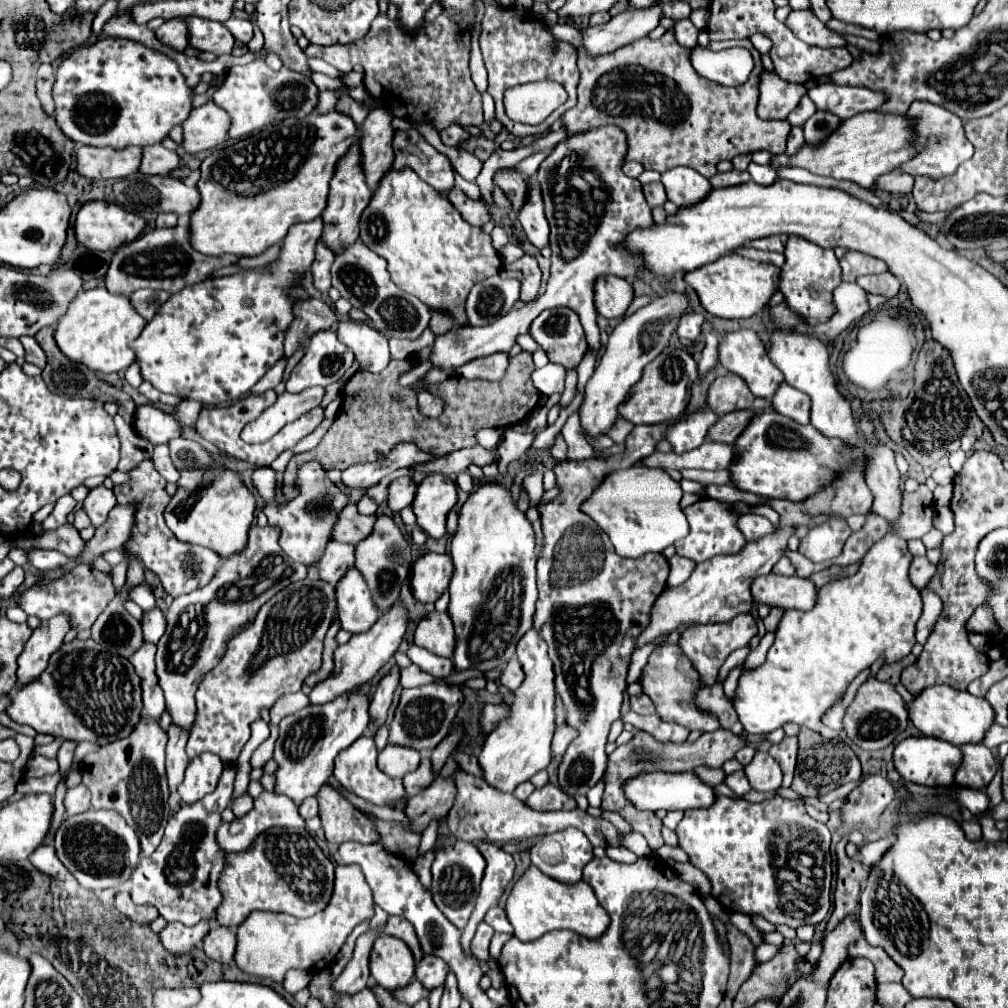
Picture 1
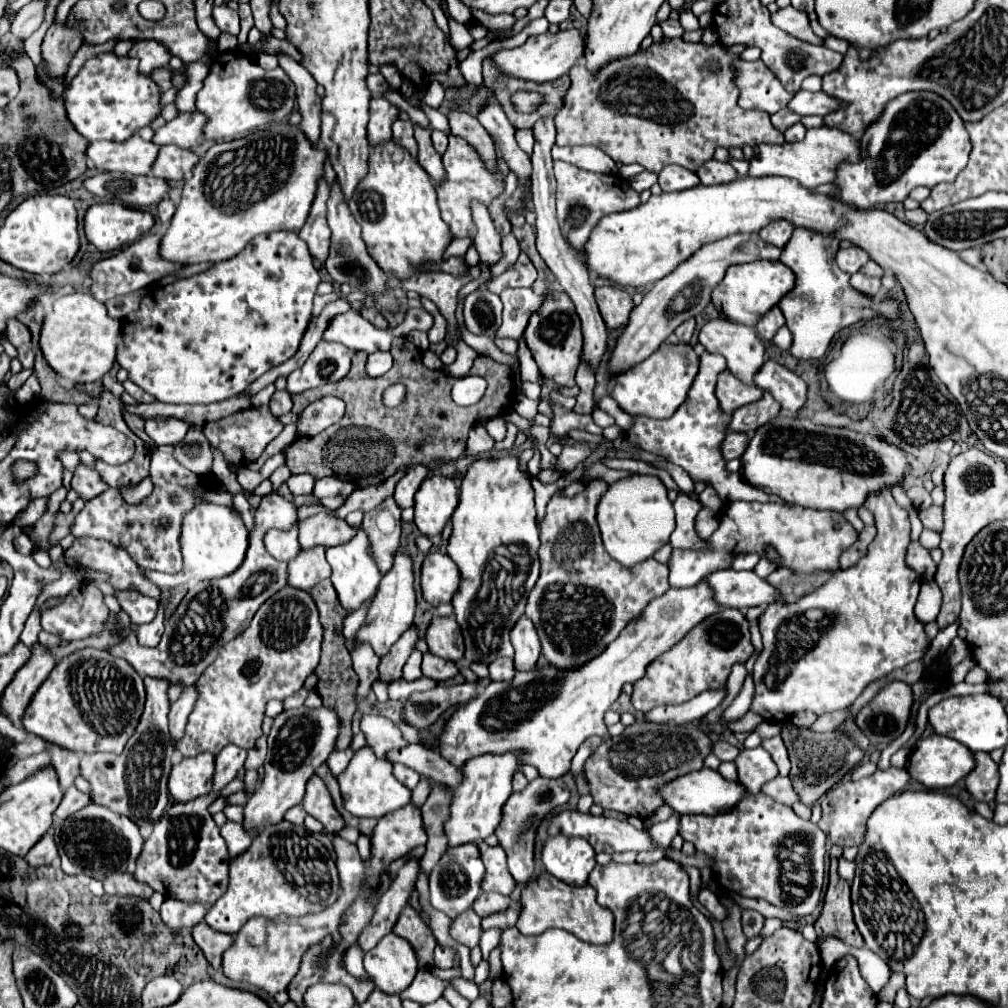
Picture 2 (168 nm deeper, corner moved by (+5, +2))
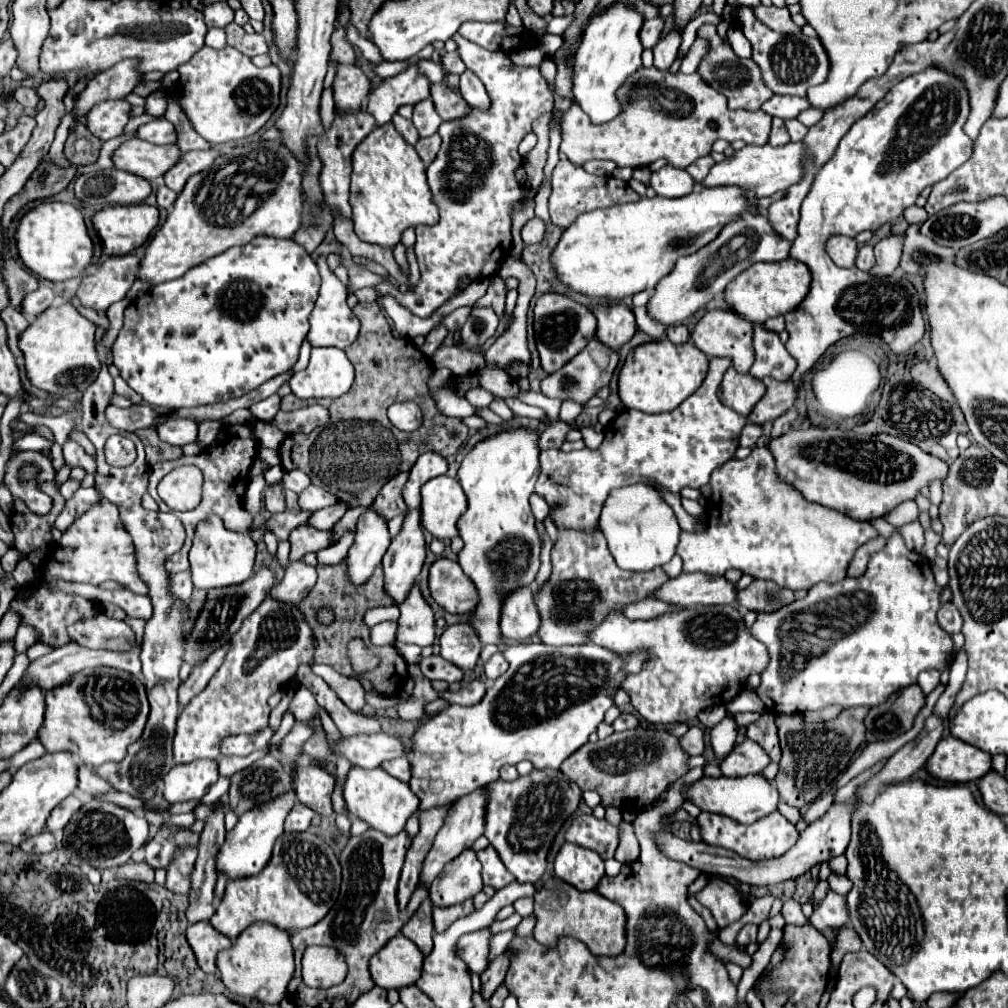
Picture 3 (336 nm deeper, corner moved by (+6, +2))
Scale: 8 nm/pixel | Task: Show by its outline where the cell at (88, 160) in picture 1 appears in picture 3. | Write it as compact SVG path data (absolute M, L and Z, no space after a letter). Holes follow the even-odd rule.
M139 138L123 142L113 154L113 166L117 170L131 172L145 180L161 178L181 156L181 150L175 144L157 146Z

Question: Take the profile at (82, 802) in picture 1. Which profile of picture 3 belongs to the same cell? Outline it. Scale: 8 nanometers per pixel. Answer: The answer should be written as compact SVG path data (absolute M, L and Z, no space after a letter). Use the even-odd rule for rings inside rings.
M75 796L65 798L65 800L51 812L51 816L49 816L49 820L47 820L47 830L49 830L49 832L63 830L65 824L71 820L71 816L73 816L79 808L81 808L79 798L75 798Z

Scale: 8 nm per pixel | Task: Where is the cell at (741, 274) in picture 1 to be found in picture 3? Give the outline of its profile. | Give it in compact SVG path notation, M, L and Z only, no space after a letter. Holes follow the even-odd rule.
M787 258L781 262L757 262L751 264L747 270L743 270L727 288L725 288L725 300L737 312L749 322L765 322L767 318L787 314L789 310L797 308L797 304L805 298L811 282L811 272L805 264Z

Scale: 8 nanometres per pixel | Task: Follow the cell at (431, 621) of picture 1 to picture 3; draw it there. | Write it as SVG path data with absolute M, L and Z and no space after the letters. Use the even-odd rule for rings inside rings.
M467 622L447 626L439 638L439 644L441 656L459 666L461 670L471 670L479 660L481 642L477 640L477 634L473 632L473 628L469 628Z

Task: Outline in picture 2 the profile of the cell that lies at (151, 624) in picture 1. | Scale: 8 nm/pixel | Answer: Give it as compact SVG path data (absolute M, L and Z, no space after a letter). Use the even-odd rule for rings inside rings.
M134 590L116 592L114 596L134 624L148 624L156 616L158 600L154 600L154 598L142 596L140 592L134 592Z

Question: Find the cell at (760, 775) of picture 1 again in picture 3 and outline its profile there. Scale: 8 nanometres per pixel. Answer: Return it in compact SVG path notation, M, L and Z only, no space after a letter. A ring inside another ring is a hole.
M745 740L739 746L733 748L733 752L723 760L721 772L725 776L749 776L749 774L761 774L769 766L771 758L765 754L761 746L753 740Z

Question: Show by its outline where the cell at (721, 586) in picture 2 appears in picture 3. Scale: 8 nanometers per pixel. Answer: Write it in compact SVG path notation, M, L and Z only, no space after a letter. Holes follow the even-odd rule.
M693 572L693 574L679 574L677 578L671 578L669 584L663 584L663 588L657 590L657 596L653 598L659 598L659 600L665 600L665 602L671 602L671 604L681 604L685 608L691 608L691 606L719 606L719 604L737 604L737 584L735 582L729 582L725 576L713 576L713 574L705 574L705 572Z

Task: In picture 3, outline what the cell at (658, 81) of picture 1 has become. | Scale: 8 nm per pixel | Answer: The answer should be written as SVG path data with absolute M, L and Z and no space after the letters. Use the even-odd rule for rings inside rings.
M641 66L617 90L617 100L621 104L621 116L617 116L615 120L605 122L605 124L593 124L589 120L589 116L585 116L585 112L575 102L565 112L565 116L561 118L561 146L559 146L559 150L573 164L579 166L587 160L601 158L601 160L613 160L613 162L617 162L617 166L639 168L639 166L649 166L655 160L663 158L675 168L687 168L689 164L693 164L693 160L707 156L711 152L711 144L715 140L721 140L721 138L727 142L743 140L743 142L755 144L755 146L763 146L769 140L771 116L767 112L763 112L763 110L755 110L755 112L729 110L725 96L719 94L717 90L713 90L709 84L705 84L699 74L681 74L681 72L671 74L669 70L659 70L655 66L651 66L651 68ZM711 122L715 122L717 126L711 128L709 126Z

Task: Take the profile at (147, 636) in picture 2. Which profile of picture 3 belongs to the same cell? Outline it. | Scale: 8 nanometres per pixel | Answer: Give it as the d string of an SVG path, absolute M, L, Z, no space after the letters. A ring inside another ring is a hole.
M189 570L185 572L179 572L179 574L173 574L169 578L169 594L181 602L187 602L191 598L191 590L193 590L193 584L189 580Z

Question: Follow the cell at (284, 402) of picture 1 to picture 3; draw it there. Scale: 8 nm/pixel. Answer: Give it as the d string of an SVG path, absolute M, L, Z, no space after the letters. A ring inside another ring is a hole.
M273 394L273 396L269 396L269 398L265 398L265 400L257 402L257 404L253 404L249 410L259 420L271 420L279 412L279 404L281 404L281 398L277 394Z

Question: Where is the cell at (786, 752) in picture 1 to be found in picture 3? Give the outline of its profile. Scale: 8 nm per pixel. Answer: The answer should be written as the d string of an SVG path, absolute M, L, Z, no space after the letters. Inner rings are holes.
M765 712L757 722L747 726L747 738L755 740L769 756L773 762L781 760L781 748L779 748L779 738L777 738L777 726L773 722L773 716Z

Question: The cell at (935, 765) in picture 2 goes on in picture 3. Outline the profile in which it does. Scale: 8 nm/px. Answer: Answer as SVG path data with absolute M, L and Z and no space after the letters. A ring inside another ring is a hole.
M947 736L939 740L933 756L925 762L925 770L939 780L971 782L991 770L991 756L955 736Z

